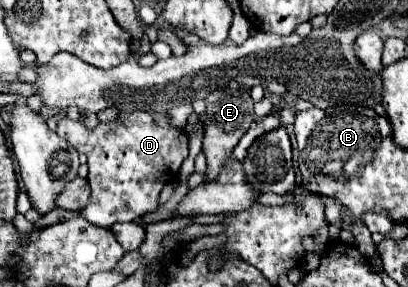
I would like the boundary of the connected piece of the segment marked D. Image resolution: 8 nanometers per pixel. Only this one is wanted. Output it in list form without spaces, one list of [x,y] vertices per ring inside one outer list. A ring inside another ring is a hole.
[[[121,111],[115,121],[99,123],[93,131],[89,131],[83,121],[61,117],[57,133],[89,159],[87,181],[91,185],[91,199],[81,215],[99,227],[111,227],[119,221],[137,221],[145,213],[155,211],[161,189],[177,179],[181,163],[189,155],[187,135],[171,127],[165,113]]]

